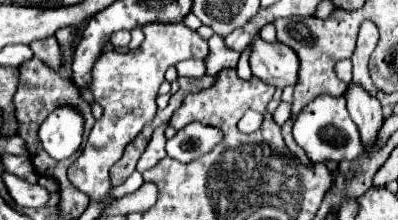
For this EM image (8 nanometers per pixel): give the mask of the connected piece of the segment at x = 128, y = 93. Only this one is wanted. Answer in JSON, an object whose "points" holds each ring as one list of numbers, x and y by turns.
{"points":[[148,23,144,27,146,39,136,51,106,51,98,57,96,67,92,69,90,91,96,103,104,109,104,117,96,121,82,155,68,169,72,185,86,193,92,201,102,201,108,195,108,169,122,157,124,147,156,115,156,91,164,81,166,69,182,59,204,59,204,53,208,53,208,43,184,23]]}

